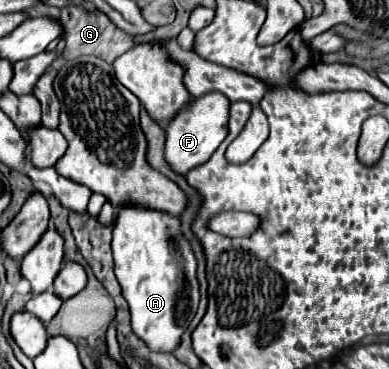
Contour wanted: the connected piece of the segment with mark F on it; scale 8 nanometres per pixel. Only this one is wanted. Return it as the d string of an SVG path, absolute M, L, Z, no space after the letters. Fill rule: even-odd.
M205 93L203 97L195 97L183 107L177 117L173 117L167 125L167 141L165 141L165 161L181 175L185 175L191 167L205 163L213 151L227 137L227 121L229 121L231 101L223 97L223 93Z

